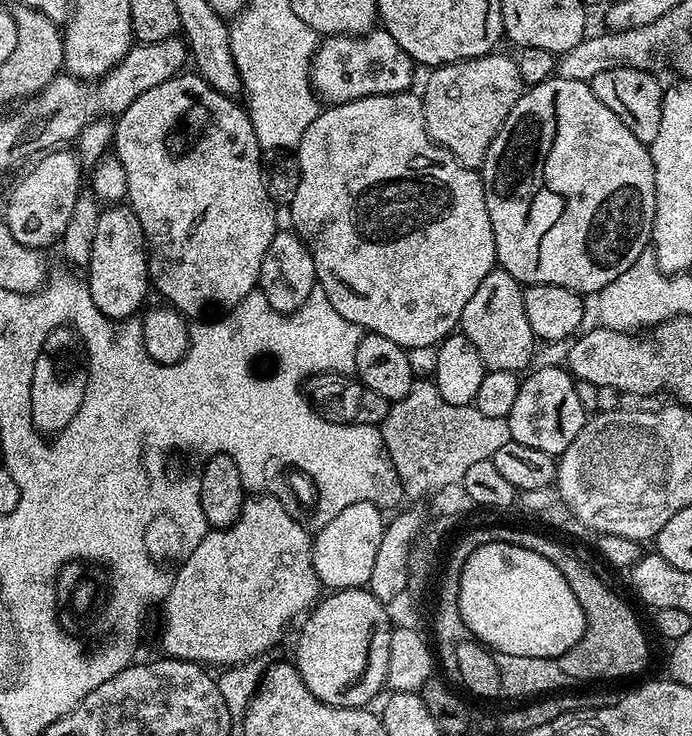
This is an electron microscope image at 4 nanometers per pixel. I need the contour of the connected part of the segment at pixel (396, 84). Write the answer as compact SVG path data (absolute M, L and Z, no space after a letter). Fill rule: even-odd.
M373 27L372 31L363 34L349 34L347 36L326 36L316 45L316 53L312 55L312 69L308 75L312 80L312 88L325 105L345 104L361 100L367 96L389 96L395 92L406 92L413 87L412 68L414 61L390 38L383 27Z

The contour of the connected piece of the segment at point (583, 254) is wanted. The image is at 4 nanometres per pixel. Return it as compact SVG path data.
M553 75L552 79L531 85L521 92L518 102L514 102L514 110L510 110L506 122L502 122L502 130L498 130L494 142L490 142L490 150L479 173L484 182L490 226L494 230L496 263L499 267L505 268L522 286L553 284L581 294L589 294L588 292L600 294L603 293L606 285L614 282L614 278L618 278L618 274L630 270L630 266L634 266L634 262L638 262L638 258L649 247L656 213L656 183L652 153L649 145L638 142L638 138L634 138L630 130L626 130L622 118L618 118L618 114L614 114L610 106L602 106L602 102L598 102L591 83L583 80L567 80Z

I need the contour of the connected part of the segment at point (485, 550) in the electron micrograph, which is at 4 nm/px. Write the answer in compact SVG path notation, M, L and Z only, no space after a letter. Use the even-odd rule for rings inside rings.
M510 542L478 546L467 558L459 604L466 627L496 654L557 659L579 642L587 628L583 608L557 566Z

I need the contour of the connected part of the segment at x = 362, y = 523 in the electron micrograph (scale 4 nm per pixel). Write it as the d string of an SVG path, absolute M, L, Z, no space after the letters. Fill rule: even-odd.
M354 502L354 506L346 506L342 514L322 525L312 541L312 561L325 589L363 588L367 585L374 570L378 545L382 543L385 523L385 513L377 504Z

